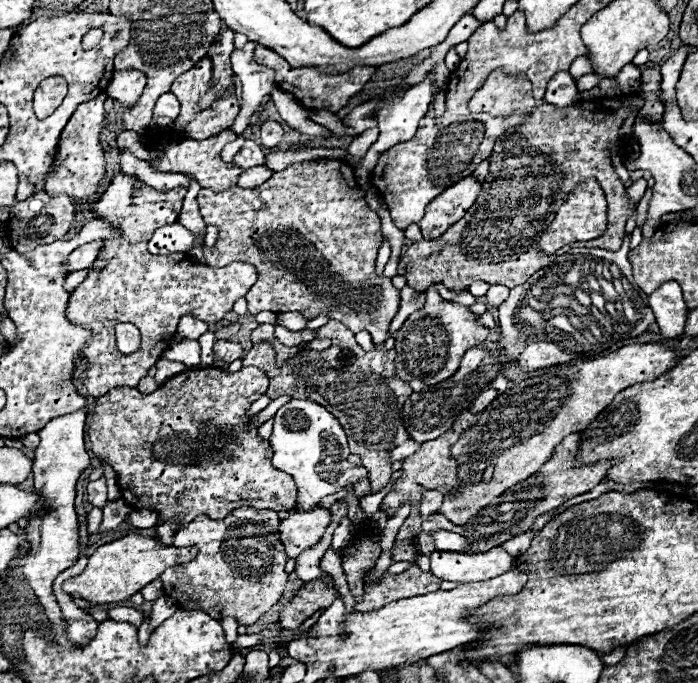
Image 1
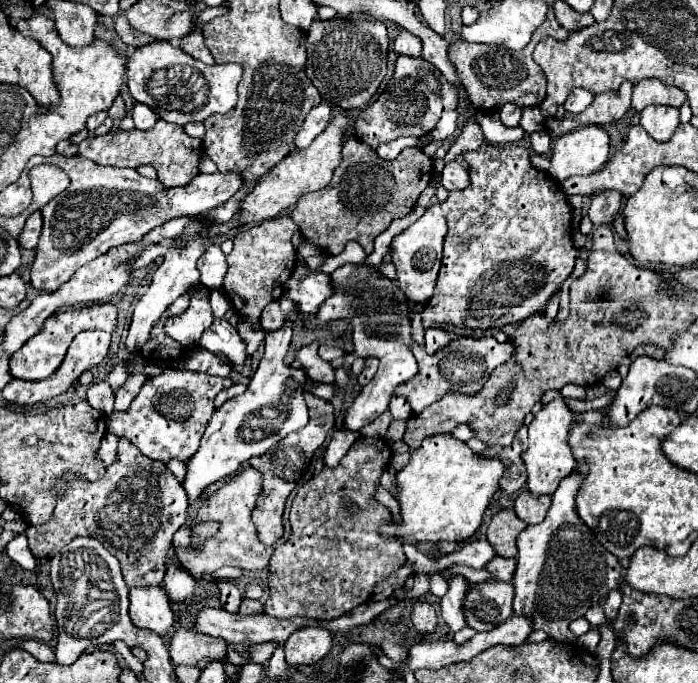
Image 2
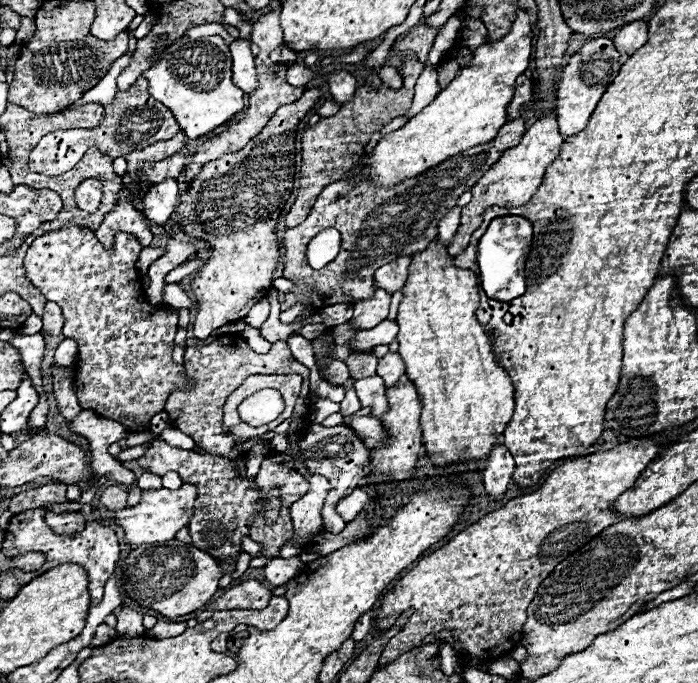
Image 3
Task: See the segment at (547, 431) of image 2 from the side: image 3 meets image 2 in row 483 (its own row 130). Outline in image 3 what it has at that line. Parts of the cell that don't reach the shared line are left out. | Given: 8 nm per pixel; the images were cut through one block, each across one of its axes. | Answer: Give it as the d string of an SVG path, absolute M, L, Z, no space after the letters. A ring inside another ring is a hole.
M550 112L536 120L524 134L522 142L518 146L512 146L502 154L502 158L476 182L472 188L472 200L468 206L462 208L462 222L458 228L458 234L454 236L452 244L448 246L450 256L458 256L470 242L472 232L482 224L482 214L490 206L522 206L526 204L542 184L546 166L554 162L560 156L564 144L564 136L558 130L558 118L556 112Z

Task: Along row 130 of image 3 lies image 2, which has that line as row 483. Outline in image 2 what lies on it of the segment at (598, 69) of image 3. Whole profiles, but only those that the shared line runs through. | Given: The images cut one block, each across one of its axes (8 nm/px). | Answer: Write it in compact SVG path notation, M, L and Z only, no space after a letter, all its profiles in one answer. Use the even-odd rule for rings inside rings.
M574 472L568 478L564 478L558 486L558 490L552 496L552 506L548 510L548 516L538 526L528 526L518 538L518 556L516 556L516 570L514 570L514 614L526 616L532 622L532 630L544 630L548 638L554 638L558 642L574 642L572 632L568 630L568 624L574 618L584 616L584 612L604 598L610 590L616 590L622 582L622 568L614 554L604 552L604 548L596 542L594 534L582 520L578 520L578 514L574 512L574 500L578 494L578 488L582 484L582 474Z

